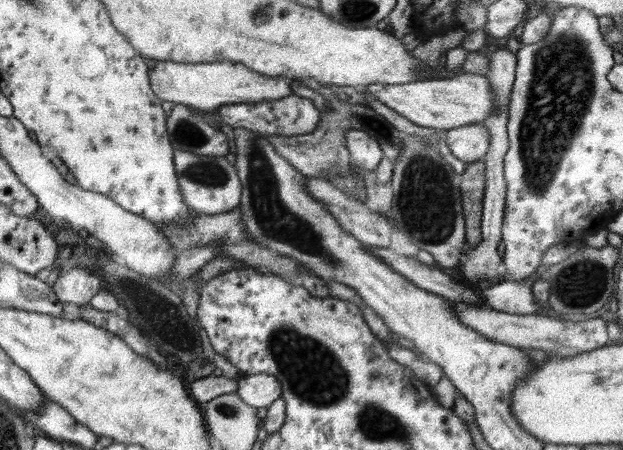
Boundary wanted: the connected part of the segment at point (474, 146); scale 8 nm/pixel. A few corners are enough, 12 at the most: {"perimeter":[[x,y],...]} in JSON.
{"perimeter":[[481,124],[447,130],[451,153],[466,165],[483,160],[490,135]]}

